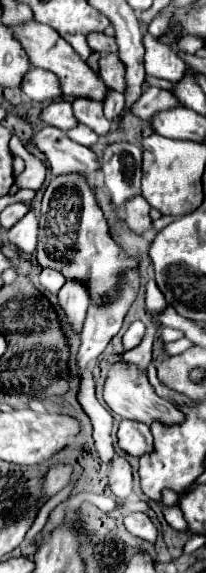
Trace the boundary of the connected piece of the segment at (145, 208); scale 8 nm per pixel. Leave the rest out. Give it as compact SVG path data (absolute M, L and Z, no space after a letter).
M141 197L141 199L133 199L133 203L129 203L129 207L125 207L125 221L129 225L131 231L135 231L137 235L143 235L143 231L151 225L151 217L149 217L149 203Z

